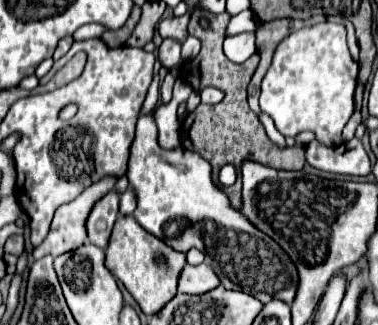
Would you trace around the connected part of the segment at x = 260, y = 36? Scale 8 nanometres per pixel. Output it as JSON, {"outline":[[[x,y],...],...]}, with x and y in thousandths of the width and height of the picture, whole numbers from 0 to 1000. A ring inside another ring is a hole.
{"outline":[[[738,55],[738,62],[717,62],[706,74],[685,74],[685,86],[675,92],[675,129],[680,129],[680,166],[685,166],[685,203],[664,240],[664,258],[659,258],[659,326],[675,351],[685,351],[685,320],[680,320],[680,302],[685,302],[685,258],[717,197],[717,172],[733,148],[733,135],[765,111],[770,92],[791,86],[796,74],[791,68],[775,68],[775,62],[759,62],[759,55]]]}

